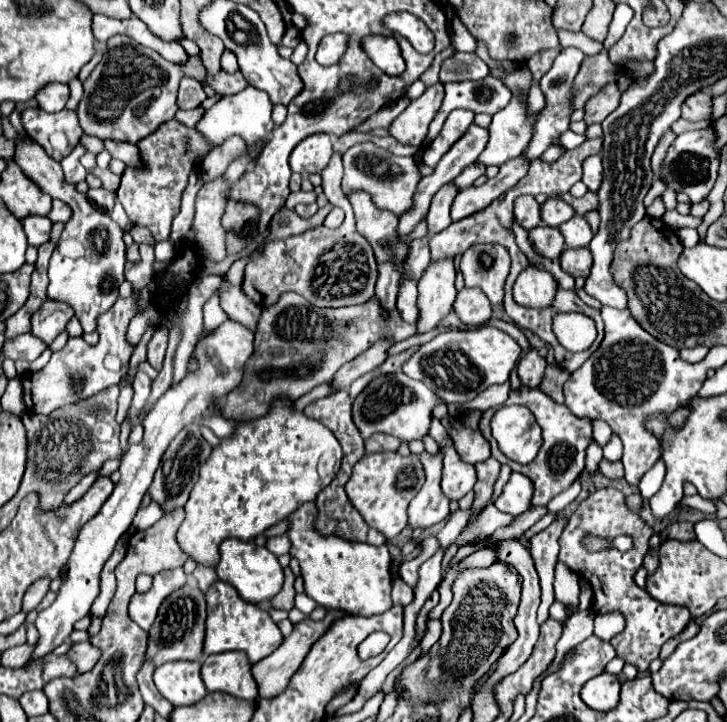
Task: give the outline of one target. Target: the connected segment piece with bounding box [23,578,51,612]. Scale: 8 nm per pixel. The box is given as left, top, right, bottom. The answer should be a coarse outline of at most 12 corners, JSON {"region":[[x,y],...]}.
{"region":[[49,578],[37,580],[23,598],[23,612],[31,612],[49,592]]}

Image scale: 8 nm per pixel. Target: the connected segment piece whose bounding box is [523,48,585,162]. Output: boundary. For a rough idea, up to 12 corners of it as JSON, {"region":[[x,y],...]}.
{"region":[[563,48],[539,80],[545,108],[523,150],[537,160],[569,130],[573,78],[585,54]]}

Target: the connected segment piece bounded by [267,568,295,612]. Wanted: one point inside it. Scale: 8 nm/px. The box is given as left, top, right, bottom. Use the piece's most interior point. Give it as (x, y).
(284, 600)

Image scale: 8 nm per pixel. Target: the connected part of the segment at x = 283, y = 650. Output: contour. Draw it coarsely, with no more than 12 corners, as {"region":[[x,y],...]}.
{"region":[[341,610],[295,624],[269,658],[253,664],[259,698],[287,688],[311,646]]}

